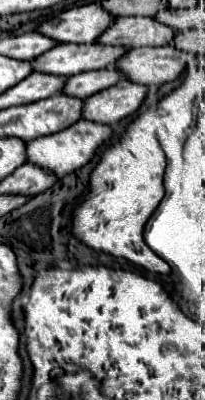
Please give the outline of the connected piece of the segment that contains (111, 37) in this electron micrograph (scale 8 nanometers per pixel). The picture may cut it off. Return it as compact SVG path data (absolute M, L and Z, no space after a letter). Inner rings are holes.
M117 17L113 25L97 39L105 45L169 45L169 39L177 35L177 29L157 21L155 17Z

